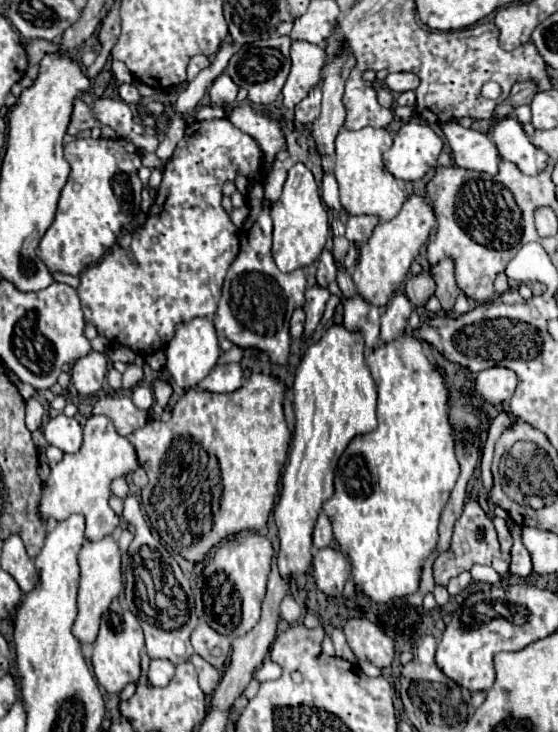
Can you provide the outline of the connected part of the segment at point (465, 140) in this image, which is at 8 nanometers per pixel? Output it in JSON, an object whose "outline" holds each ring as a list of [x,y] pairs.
{"outline":[[[450,121],[442,123],[440,127],[452,147],[452,159],[458,167],[496,175],[500,165],[500,155],[488,135],[474,129],[464,129],[458,123]]]}

